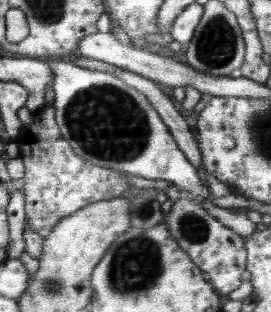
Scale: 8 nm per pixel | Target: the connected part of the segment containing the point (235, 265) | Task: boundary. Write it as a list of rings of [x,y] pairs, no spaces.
[[[179,198],[172,203],[172,209],[166,217],[166,224],[170,228],[170,234],[178,242],[178,246],[181,246],[182,250],[202,270],[206,271],[207,276],[210,277],[210,282],[214,283],[220,293],[230,294],[240,286],[242,282],[240,276],[244,270],[248,269],[243,236],[210,216],[206,209],[202,208],[200,202],[186,198]]]

